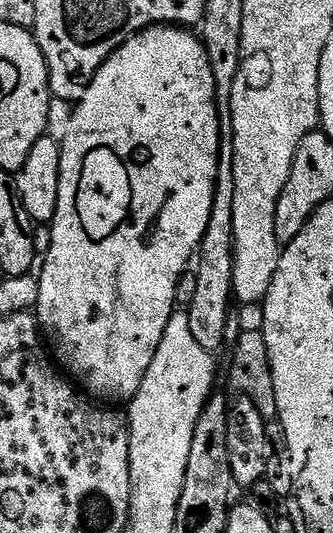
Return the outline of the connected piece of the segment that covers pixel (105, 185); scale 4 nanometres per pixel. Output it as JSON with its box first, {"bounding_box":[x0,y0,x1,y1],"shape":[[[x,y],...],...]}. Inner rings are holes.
{"bounding_box":[35,26,221,405],"shape":[[[154,26],[144,28],[111,53],[92,80],[86,83],[80,96],[81,101],[76,101],[73,109],[67,136],[60,142],[58,208],[49,228],[51,229],[49,253],[45,256],[45,265],[42,266],[41,276],[39,275],[37,280],[39,298],[35,315],[40,331],[48,337],[47,344],[51,349],[52,359],[59,365],[60,371],[70,381],[75,382],[82,393],[90,392],[94,396],[92,397],[94,401],[110,400],[113,404],[124,405],[132,400],[139,390],[147,374],[147,366],[151,366],[151,358],[155,358],[155,350],[163,338],[163,330],[167,330],[167,322],[175,311],[173,303],[177,300],[177,283],[180,282],[185,267],[188,264],[190,267],[197,249],[201,247],[207,222],[211,222],[211,206],[217,189],[217,167],[221,153],[221,120],[217,117],[217,87],[214,75],[211,74],[211,64],[205,53],[205,45],[192,31],[180,26]]]}

